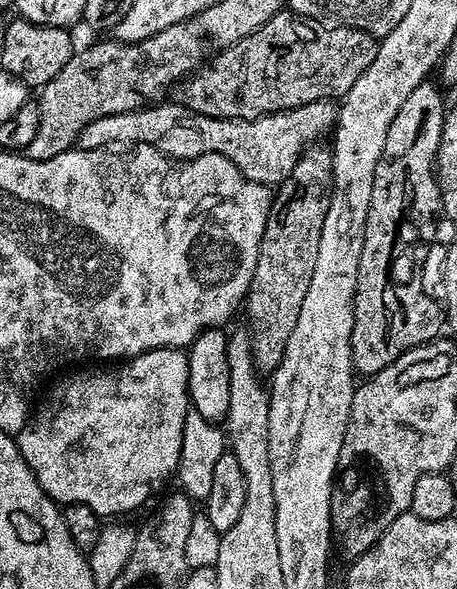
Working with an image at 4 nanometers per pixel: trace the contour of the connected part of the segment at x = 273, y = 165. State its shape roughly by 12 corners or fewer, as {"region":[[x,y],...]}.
{"region":[[332,100],[253,121],[154,103],[87,123],[76,148],[231,159],[276,187],[337,123]]}

